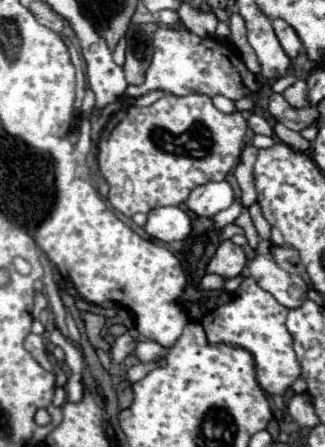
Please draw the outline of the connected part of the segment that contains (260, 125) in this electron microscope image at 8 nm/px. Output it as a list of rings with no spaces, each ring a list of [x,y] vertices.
[[[254,113],[248,117],[248,125],[254,129],[254,133],[262,133],[262,135],[272,135],[274,133],[272,127],[270,127],[270,123],[264,117],[254,115]]]

